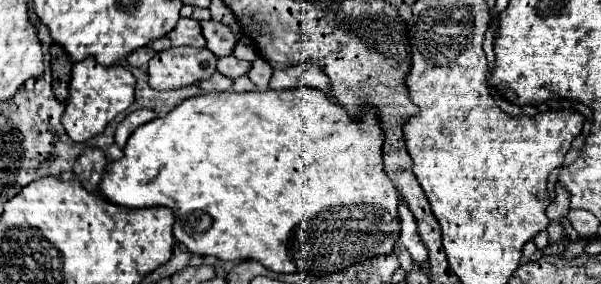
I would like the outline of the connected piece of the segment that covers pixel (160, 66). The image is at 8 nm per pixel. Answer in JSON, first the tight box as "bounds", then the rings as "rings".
{"bounds":[148,47,218,91],"rings":[[[174,47],[148,63],[148,83],[156,91],[172,91],[210,79],[218,57],[208,49]]]}

